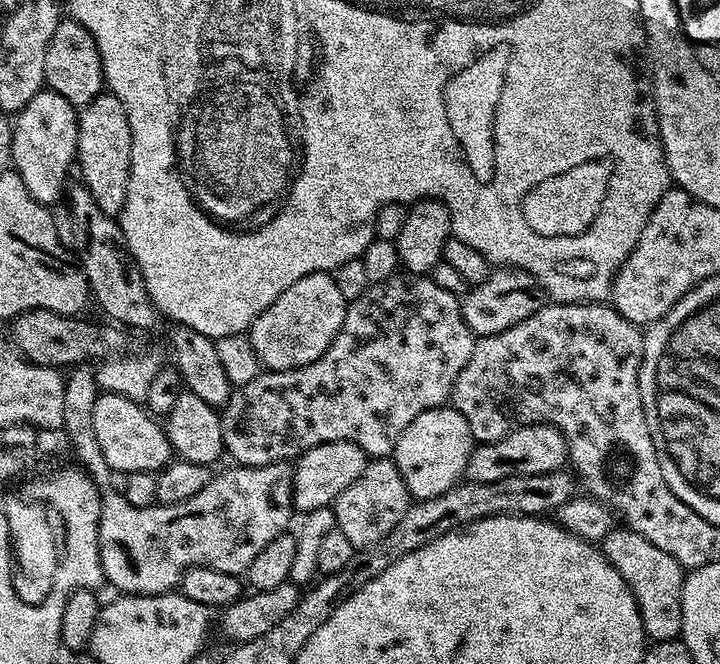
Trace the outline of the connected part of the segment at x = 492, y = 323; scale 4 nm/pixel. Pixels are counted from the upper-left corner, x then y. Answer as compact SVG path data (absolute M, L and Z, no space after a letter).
M500 266L489 271L486 282L469 287L463 297L460 309L468 329L477 337L498 334L502 330L510 330L510 326L518 326L530 314L534 314L546 303L546 293L540 283L521 268Z

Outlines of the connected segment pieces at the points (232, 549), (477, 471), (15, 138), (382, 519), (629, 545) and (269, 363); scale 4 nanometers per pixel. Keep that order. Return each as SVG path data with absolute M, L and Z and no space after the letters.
M92 452L92 456L84 456L83 469L87 472L93 484L100 489L100 521L98 521L98 538L96 545L98 546L98 554L102 562L102 570L104 571L104 579L110 585L113 584L120 594L129 596L160 596L163 592L173 591L179 585L180 578L184 574L185 568L213 568L214 570L222 570L223 572L231 572L233 574L247 573L250 562L254 562L254 558L258 555L258 550L262 550L262 546L266 546L266 542L274 542L274 538L278 538L289 527L288 519L294 516L292 507L292 468L287 463L267 464L266 466L258 466L257 468L246 468L243 466L232 466L229 472L213 475L212 481L206 486L206 490L202 490L198 494L194 494L194 498L190 498L181 504L156 504L148 508L139 508L132 506L123 491L112 489L113 477L110 475L110 469L106 458L102 458L102 452Z
M525 424L501 440L477 443L468 459L466 476L474 482L498 482L498 478L510 478L518 474L559 472L568 463L568 444L557 428L552 424Z
M41 90L26 102L20 112L15 113L12 126L12 159L14 171L26 182L26 190L39 204L52 206L61 199L65 191L68 171L73 171L78 142L77 105L66 102L62 94L51 90Z
M372 458L369 459L366 470L342 490L342 494L337 498L334 511L336 513L336 526L350 538L350 542L357 550L371 548L378 543L398 522L402 522L402 514L414 502L414 497L409 494L406 482L402 478L400 468L395 459L392 458Z
M617 526L602 541L604 557L622 574L626 586L634 594L638 602L638 610L642 614L644 635L649 641L674 640L681 635L682 602L680 595L684 589L685 569L666 554L666 550L658 550L654 542L642 538L642 534L633 532L627 526Z
M315 272L306 278L298 278L298 282L283 292L251 326L252 345L261 365L273 372L281 372L317 360L340 332L345 307L346 301L329 273Z

